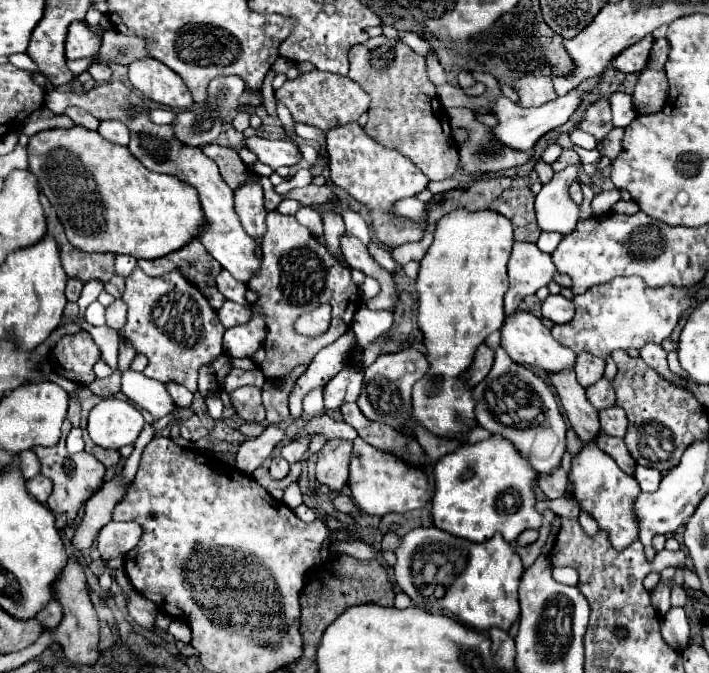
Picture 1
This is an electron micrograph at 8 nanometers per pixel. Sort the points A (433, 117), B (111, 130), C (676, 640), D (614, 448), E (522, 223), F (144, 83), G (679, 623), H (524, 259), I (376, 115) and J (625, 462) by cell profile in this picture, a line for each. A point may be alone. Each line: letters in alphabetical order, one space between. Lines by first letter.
A I
B
C G
D J
E
F
H

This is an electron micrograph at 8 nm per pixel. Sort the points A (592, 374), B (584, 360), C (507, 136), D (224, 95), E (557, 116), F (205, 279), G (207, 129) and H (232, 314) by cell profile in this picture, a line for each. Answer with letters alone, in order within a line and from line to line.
A B
C E
D G
F
H

